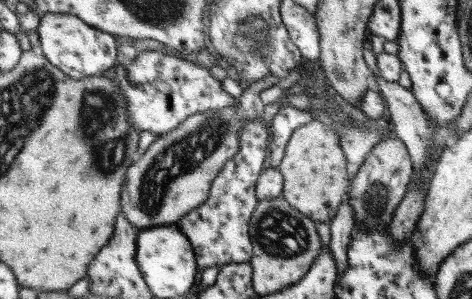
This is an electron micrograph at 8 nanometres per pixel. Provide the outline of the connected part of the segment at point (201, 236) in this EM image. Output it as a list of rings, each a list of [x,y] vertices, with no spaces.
[[[261,117],[249,119],[243,125],[242,150],[240,150],[233,160],[227,162],[223,170],[219,171],[219,176],[215,179],[210,198],[201,207],[195,208],[194,211],[186,214],[175,224],[182,229],[182,232],[187,234],[187,238],[194,245],[200,268],[223,267],[227,264],[249,262],[254,255],[254,241],[250,232],[250,222],[260,202],[258,198],[258,180],[264,171],[265,160],[267,160],[268,136],[268,128]]]

